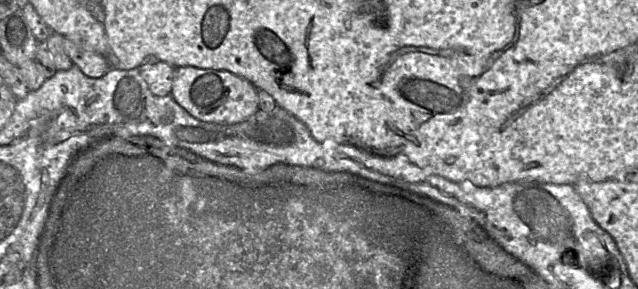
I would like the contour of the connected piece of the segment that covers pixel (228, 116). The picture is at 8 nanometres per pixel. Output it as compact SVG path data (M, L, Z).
M175 67L170 95L191 116L210 123L237 124L249 119L259 109L257 88L226 70Z

